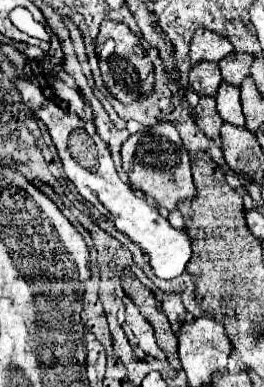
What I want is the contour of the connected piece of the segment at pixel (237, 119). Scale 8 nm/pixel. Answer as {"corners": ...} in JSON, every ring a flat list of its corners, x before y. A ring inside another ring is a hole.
{"corners":[[221,82,219,92,217,92,217,110,219,116,235,126,245,126,243,124,243,112,241,112,241,100,239,100,239,88,231,86,227,82]]}

